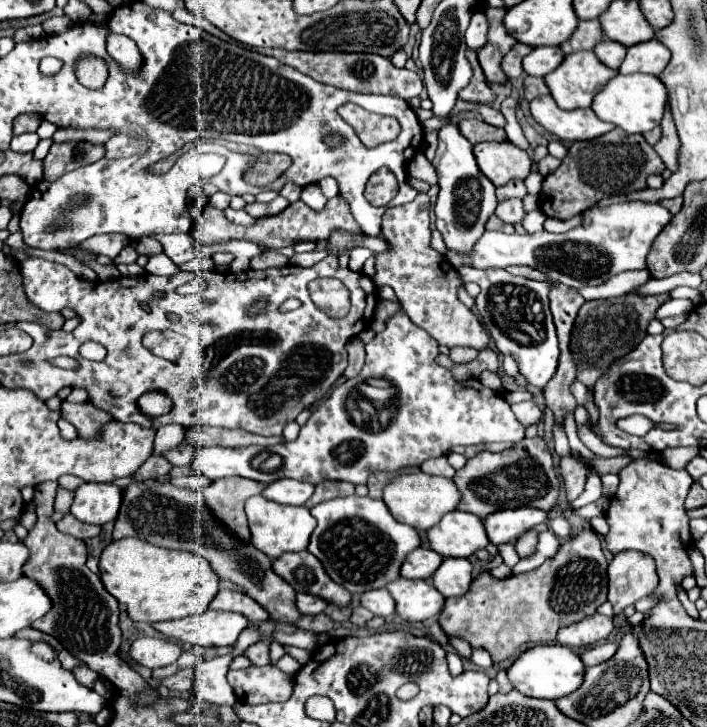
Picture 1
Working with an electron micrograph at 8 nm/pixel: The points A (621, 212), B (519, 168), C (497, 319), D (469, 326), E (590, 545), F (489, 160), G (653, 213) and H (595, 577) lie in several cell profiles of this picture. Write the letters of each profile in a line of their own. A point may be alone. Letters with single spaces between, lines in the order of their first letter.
A G
B F
C
D
E H

